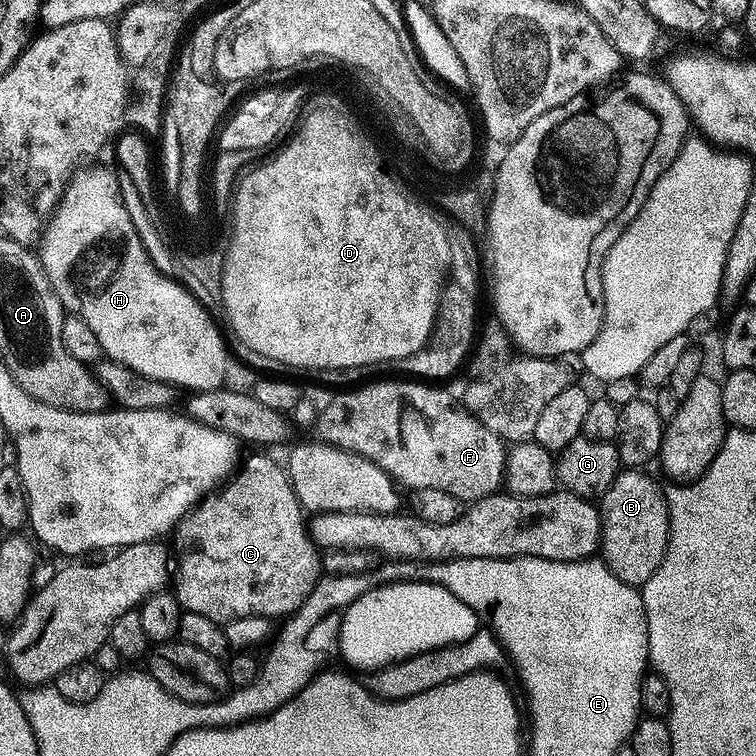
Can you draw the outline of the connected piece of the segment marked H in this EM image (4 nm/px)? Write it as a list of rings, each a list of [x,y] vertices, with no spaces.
[[[88,168],[85,172],[78,173],[69,182],[68,189],[65,190],[64,197],[61,198],[60,205],[57,206],[56,213],[52,216],[52,221],[44,228],[44,237],[40,240],[38,255],[40,257],[40,265],[43,266],[46,278],[50,282],[52,289],[55,290],[61,305],[71,315],[82,318],[82,322],[88,323],[90,330],[94,330],[95,336],[98,337],[98,342],[102,342],[102,350],[107,359],[117,360],[122,366],[126,366],[146,378],[160,380],[167,385],[175,385],[174,383],[176,383],[184,388],[192,387],[192,390],[197,391],[223,387],[225,383],[224,370],[228,358],[230,359],[226,349],[225,337],[220,337],[220,328],[208,317],[207,310],[200,305],[203,303],[181,281],[173,279],[171,276],[165,276],[155,268],[155,264],[144,249],[143,242],[139,240],[138,230],[135,229],[134,222],[131,221],[131,216],[123,204],[123,198],[120,196],[120,185],[113,169],[111,172],[108,168]]]

